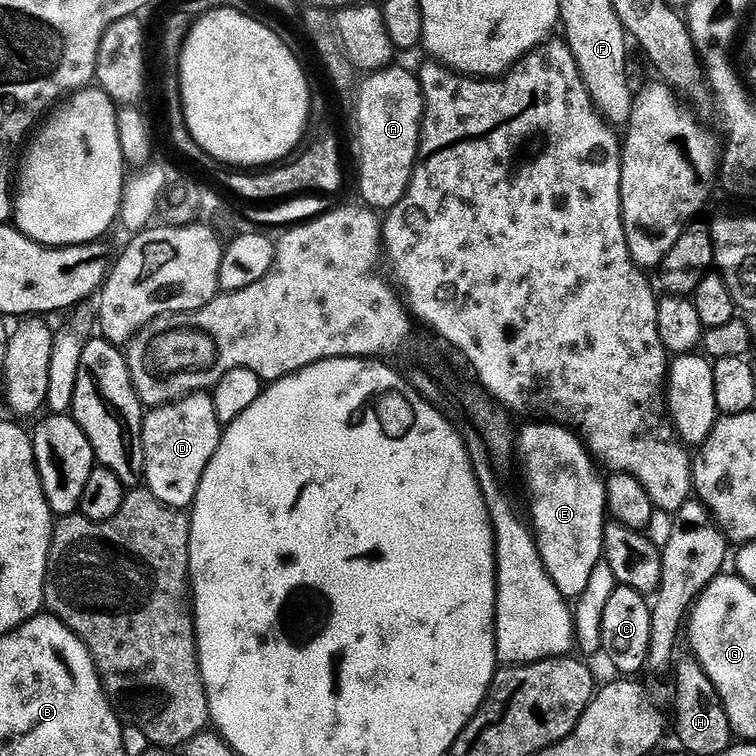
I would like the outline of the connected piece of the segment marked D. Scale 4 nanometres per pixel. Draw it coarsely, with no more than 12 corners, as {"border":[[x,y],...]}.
{"border":[[207,391],[151,409],[144,484],[191,509],[222,426]]}

